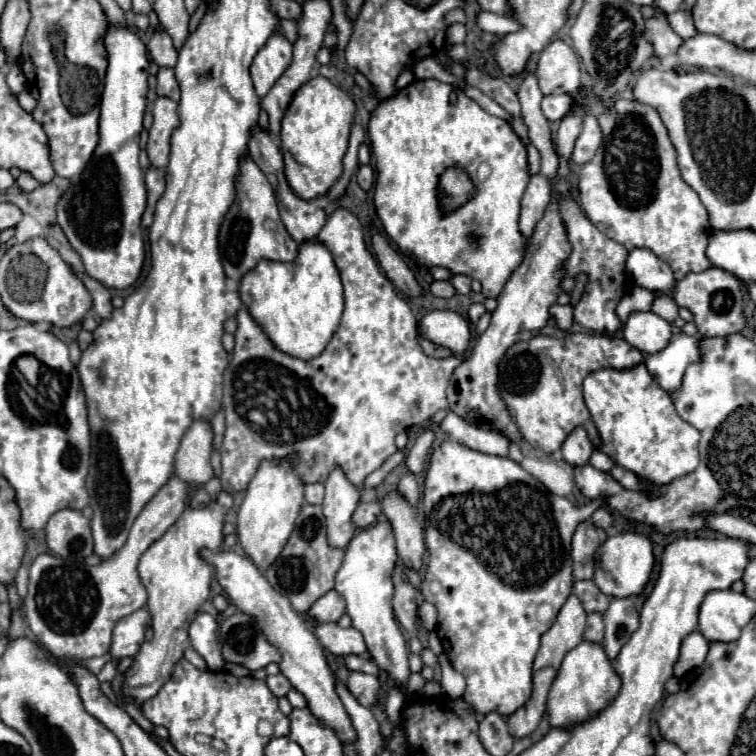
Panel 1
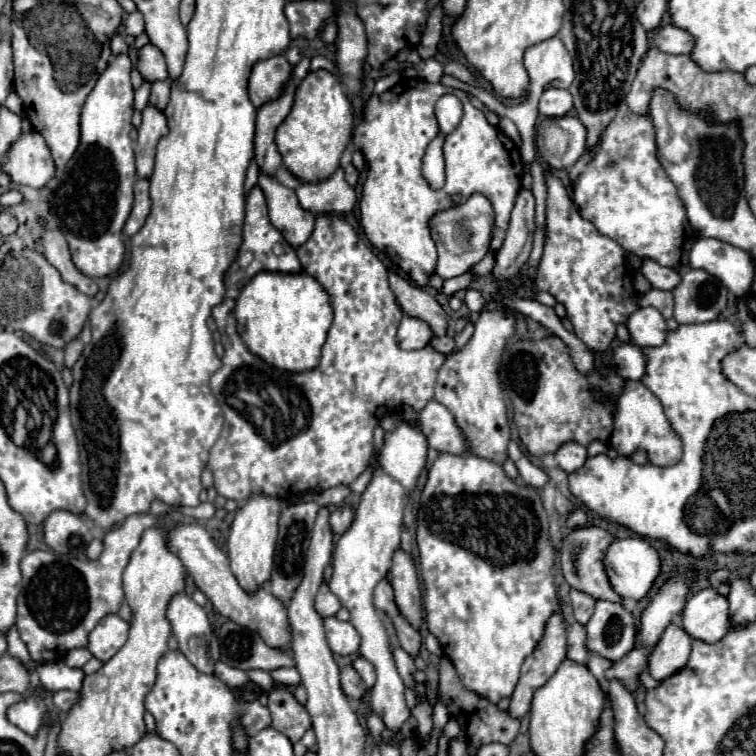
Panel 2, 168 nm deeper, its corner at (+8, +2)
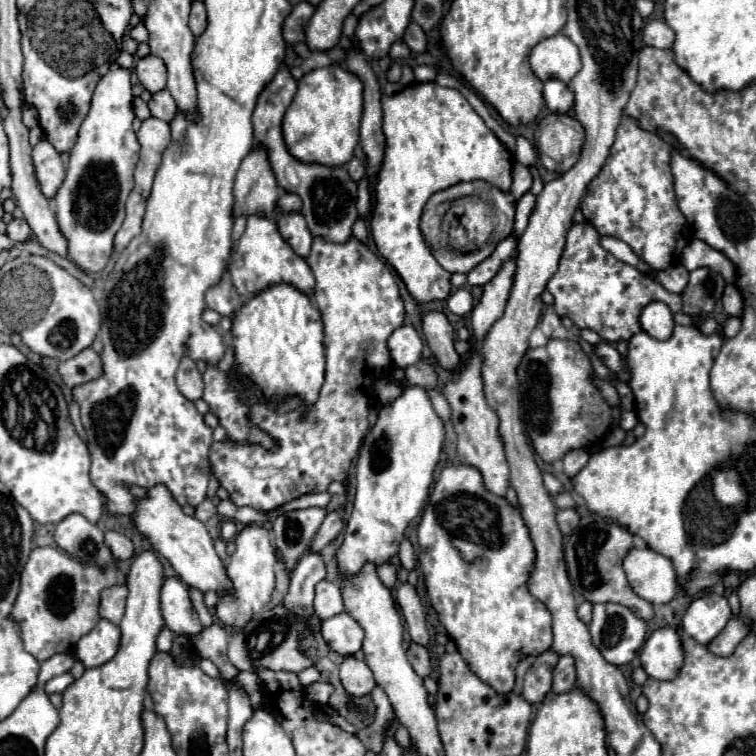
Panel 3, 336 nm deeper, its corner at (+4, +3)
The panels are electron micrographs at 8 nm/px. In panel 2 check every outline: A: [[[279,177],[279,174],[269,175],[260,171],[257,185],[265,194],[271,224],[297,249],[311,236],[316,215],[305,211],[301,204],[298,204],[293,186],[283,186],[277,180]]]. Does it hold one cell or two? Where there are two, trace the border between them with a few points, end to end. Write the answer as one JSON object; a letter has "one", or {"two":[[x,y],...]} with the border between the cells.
{"A":"one"}

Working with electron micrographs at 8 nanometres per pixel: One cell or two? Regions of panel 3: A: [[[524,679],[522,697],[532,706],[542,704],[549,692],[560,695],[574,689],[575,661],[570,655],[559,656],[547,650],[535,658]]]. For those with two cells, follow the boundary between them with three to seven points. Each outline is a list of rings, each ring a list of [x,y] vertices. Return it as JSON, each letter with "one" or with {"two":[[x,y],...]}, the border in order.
{"A":{"two":[[560,656],[552,669],[550,692]]}}

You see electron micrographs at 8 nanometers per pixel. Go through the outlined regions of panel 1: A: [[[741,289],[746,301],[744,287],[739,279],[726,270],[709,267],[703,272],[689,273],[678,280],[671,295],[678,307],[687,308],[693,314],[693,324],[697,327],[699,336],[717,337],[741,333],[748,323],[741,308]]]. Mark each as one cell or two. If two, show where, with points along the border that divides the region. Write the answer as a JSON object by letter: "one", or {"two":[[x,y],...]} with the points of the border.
{"A":"one"}

